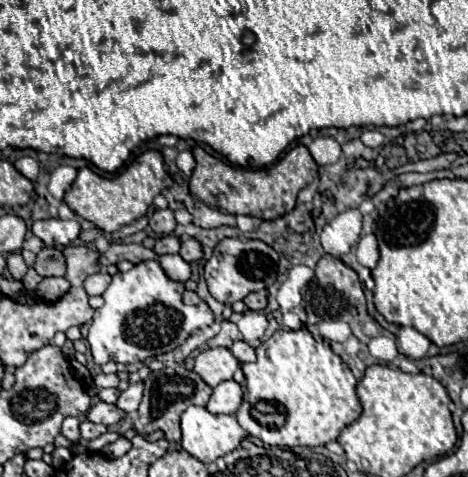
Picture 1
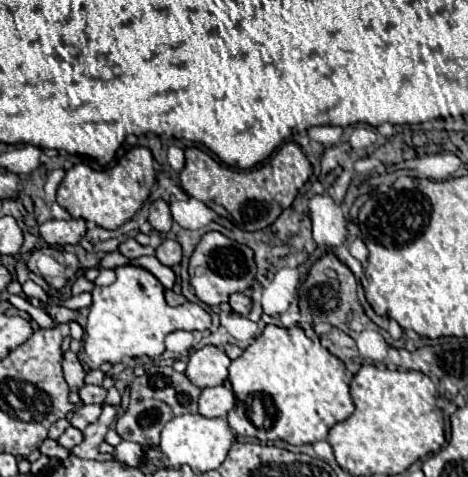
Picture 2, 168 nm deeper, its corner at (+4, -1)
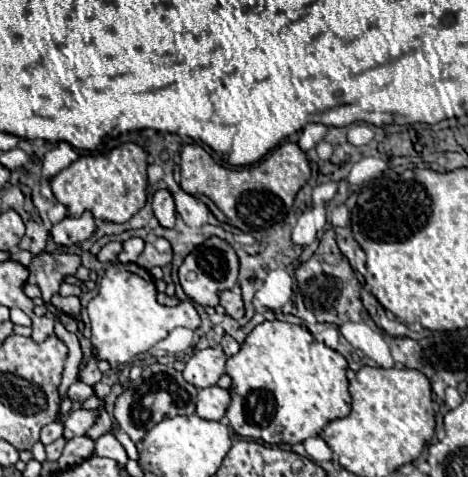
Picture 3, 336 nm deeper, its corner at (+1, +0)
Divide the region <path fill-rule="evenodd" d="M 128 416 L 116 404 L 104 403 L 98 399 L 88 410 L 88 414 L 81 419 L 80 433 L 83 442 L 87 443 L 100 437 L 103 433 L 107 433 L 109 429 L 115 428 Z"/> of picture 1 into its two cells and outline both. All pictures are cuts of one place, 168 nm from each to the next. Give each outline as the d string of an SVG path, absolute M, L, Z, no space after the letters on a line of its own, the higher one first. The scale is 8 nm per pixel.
M97 400L88 414L84 416L92 423L106 425L110 429L115 428L119 422L125 420L129 415L123 409L119 409L116 404L104 403L104 401Z
M82 417L80 422L81 438L85 443L96 439L96 437L100 437L103 433L107 433L109 429L110 428L106 427L106 425L92 423L92 421L88 421L85 417Z

